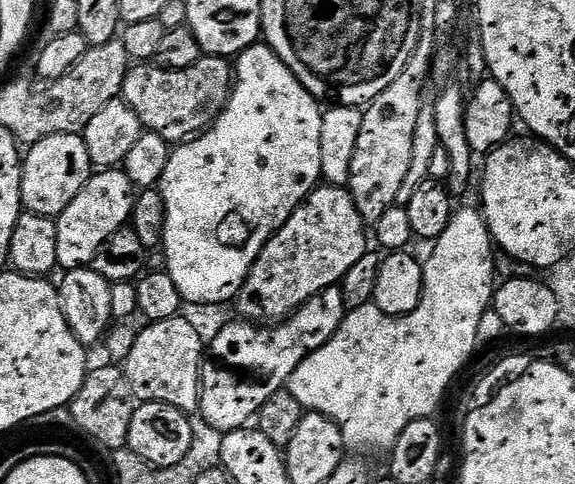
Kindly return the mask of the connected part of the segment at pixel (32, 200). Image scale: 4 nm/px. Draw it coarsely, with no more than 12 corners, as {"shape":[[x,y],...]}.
{"shape":[[81,134],[25,152],[22,205],[57,217],[92,174]]}

